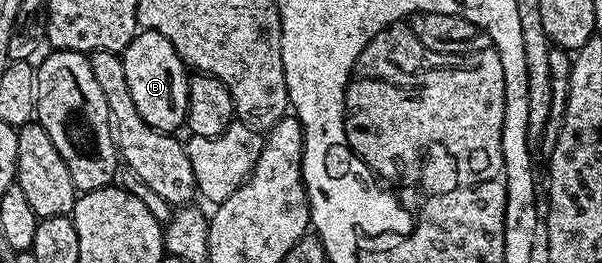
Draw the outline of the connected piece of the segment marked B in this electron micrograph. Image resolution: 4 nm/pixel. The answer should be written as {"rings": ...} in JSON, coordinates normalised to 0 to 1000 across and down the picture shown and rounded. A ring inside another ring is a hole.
{"rings":[[[234,114],[208,183],[201,232],[204,281],[211,281],[211,342],[218,342],[218,388],[224,388],[231,449],[238,449],[238,464],[257,494],[292,506],[292,487],[307,471],[314,414],[316,278],[291,175],[284,175],[271,129]]]}

